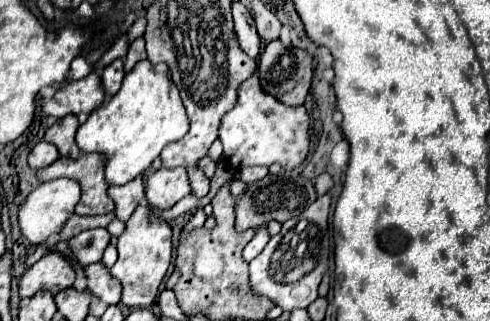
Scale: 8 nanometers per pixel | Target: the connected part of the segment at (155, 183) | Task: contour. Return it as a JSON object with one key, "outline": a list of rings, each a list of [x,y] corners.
{"outline":[[[160,169],[160,171],[148,171],[146,177],[146,203],[154,209],[172,209],[182,197],[190,195],[190,183],[186,169]]]}

